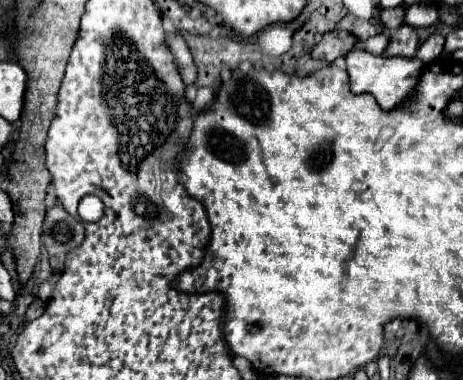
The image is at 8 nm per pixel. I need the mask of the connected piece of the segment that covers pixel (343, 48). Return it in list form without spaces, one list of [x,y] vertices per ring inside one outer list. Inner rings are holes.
[[[329,31],[323,35],[321,43],[313,49],[315,59],[325,59],[333,63],[339,57],[345,57],[357,45],[357,37],[347,31]]]

